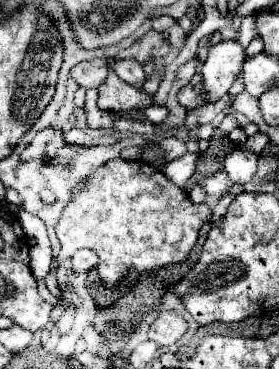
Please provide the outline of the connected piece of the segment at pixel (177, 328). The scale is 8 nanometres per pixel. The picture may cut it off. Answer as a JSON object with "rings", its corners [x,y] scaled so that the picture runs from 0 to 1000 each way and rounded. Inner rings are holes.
{"rings":[[[588,846],[545,873],[530,894],[530,916],[566,938],[609,938],[631,921],[645,921],[667,905],[667,894],[674,878],[652,856],[638,856],[631,846]]]}

